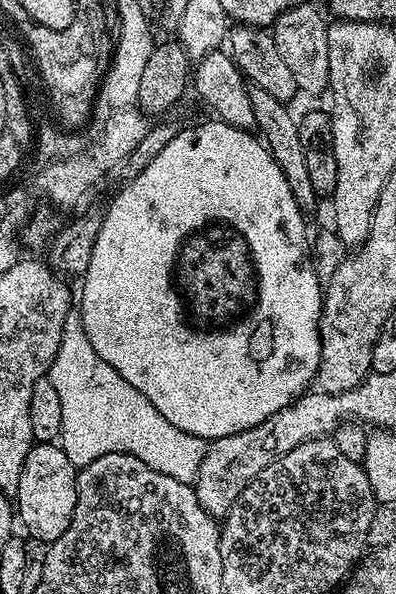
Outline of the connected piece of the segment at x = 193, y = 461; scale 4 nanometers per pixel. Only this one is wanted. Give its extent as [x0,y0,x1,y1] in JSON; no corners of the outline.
[49,311,208,485]

